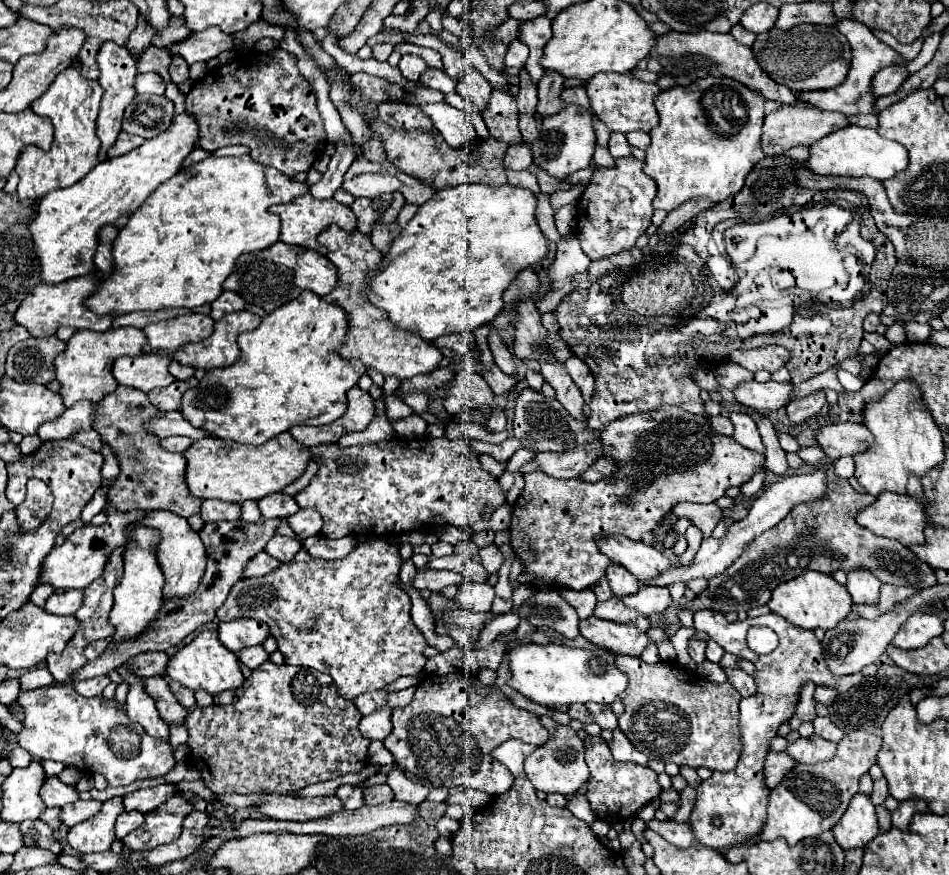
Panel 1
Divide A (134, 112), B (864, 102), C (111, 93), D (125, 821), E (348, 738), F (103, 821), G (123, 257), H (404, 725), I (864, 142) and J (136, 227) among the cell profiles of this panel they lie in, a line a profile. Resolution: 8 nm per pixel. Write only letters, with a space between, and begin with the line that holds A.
A
B
C
D
E
F
G J
H
I

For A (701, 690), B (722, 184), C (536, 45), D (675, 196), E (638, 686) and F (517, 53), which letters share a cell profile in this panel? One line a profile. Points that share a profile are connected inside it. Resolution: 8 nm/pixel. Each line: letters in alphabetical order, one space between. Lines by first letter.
A E
B D
C
F

